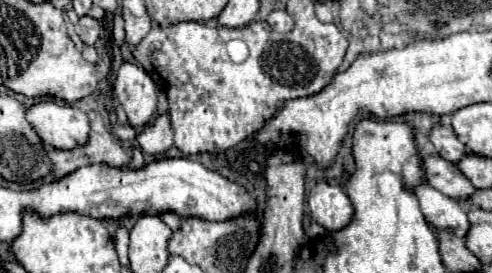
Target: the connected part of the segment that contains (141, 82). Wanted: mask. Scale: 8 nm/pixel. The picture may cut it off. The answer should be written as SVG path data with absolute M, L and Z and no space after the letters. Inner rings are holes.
M122 63L114 83L114 95L134 129L146 127L158 111L158 93L152 77L136 63Z

